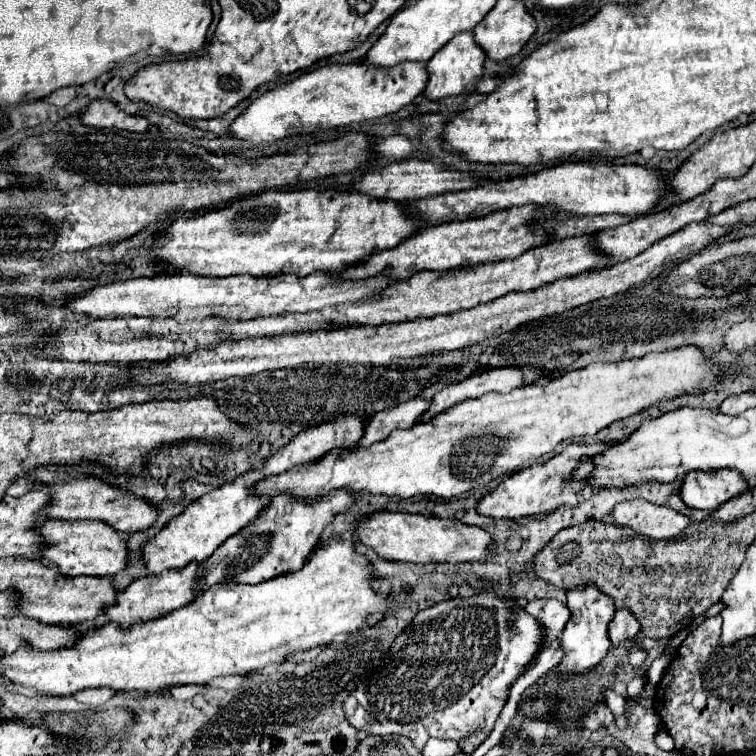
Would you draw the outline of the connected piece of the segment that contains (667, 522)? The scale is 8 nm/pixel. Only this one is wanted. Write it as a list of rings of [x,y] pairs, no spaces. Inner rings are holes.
[[[633,499],[613,507],[611,523],[617,527],[629,527],[649,539],[673,539],[691,523],[691,519],[669,507]]]

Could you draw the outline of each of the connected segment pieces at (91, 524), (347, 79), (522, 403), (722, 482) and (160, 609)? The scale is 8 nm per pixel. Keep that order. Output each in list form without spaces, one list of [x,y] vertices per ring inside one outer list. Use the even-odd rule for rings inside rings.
[[[47,519],[39,523],[39,529],[35,529],[43,537],[43,557],[59,567],[59,573],[65,573],[65,577],[79,577],[79,575],[91,575],[91,577],[105,577],[113,575],[127,565],[127,547],[123,543],[123,535],[115,529],[111,529],[107,523],[101,521],[55,521]]]
[[[363,63],[327,65],[303,73],[291,83],[279,85],[257,97],[243,115],[239,115],[231,133],[235,139],[259,143],[273,143],[287,135],[313,133],[317,129],[341,127],[361,123],[399,111],[423,93],[429,81],[427,65],[395,65],[395,69],[367,69]]]
[[[681,347],[663,353],[649,353],[639,361],[621,361],[621,363],[591,363],[585,369],[569,371],[547,383],[527,385],[515,389],[507,395],[487,393],[481,399],[463,401],[437,417],[419,423],[407,431],[393,431],[389,439],[373,443],[369,447],[353,449],[335,449],[325,453],[309,465],[293,467],[281,475],[265,477],[255,483],[253,493],[261,497],[273,497],[287,493],[299,499],[317,499],[325,497],[331,489],[345,489],[353,495],[373,493],[373,495],[397,495],[403,499],[415,495],[435,495],[441,499],[451,499],[465,491],[471,491],[477,485],[487,485],[501,475],[509,475],[519,467],[525,467],[539,457],[551,453],[561,441],[575,435],[595,435],[617,419],[631,417],[649,405],[679,397],[683,393],[699,393],[717,383],[717,377],[711,369],[711,359],[707,359],[697,347]]]
[[[693,471],[685,477],[679,495],[687,507],[715,511],[719,505],[723,505],[731,497],[737,497],[737,493],[745,493],[747,489],[747,481],[739,471]]]
[[[191,563],[187,567],[183,567],[181,571],[163,571],[155,577],[143,577],[133,581],[125,591],[119,591],[119,601],[115,601],[115,605],[111,605],[111,609],[107,609],[107,613],[103,613],[101,621],[93,623],[93,629],[101,629],[107,623],[117,623],[121,629],[129,629],[137,623],[147,623],[153,621],[157,617],[163,617],[175,609],[181,609],[183,605],[191,603],[195,597],[195,583],[197,583],[197,571],[199,563]]]

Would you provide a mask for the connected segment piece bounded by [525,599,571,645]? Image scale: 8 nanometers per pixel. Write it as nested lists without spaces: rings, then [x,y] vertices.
[[[535,599],[525,605],[525,611],[539,619],[539,623],[545,627],[545,645],[551,643],[553,637],[557,637],[565,623],[571,617],[571,611],[567,609],[565,603],[557,599]]]

